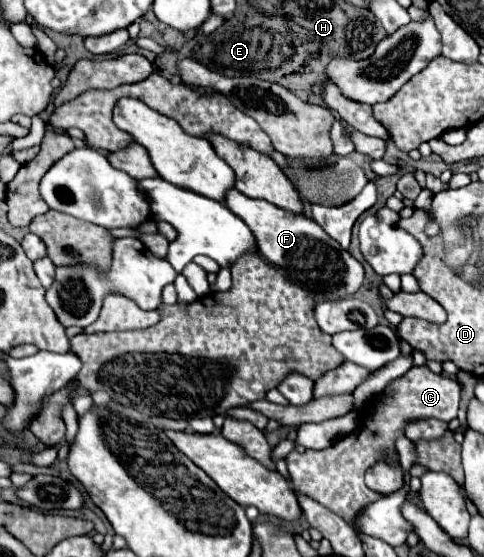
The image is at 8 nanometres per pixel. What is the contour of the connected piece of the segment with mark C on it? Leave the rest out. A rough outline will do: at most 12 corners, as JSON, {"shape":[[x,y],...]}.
{"shape":[[412,366],[374,398],[372,430],[292,450],[290,482],[356,530],[386,496],[364,484],[398,464],[406,424],[456,418],[460,386]]}

